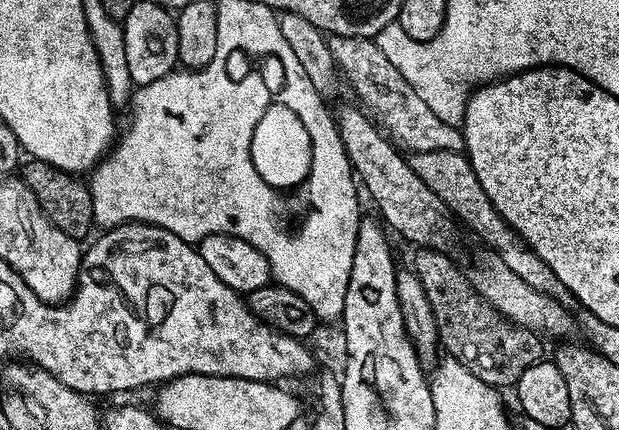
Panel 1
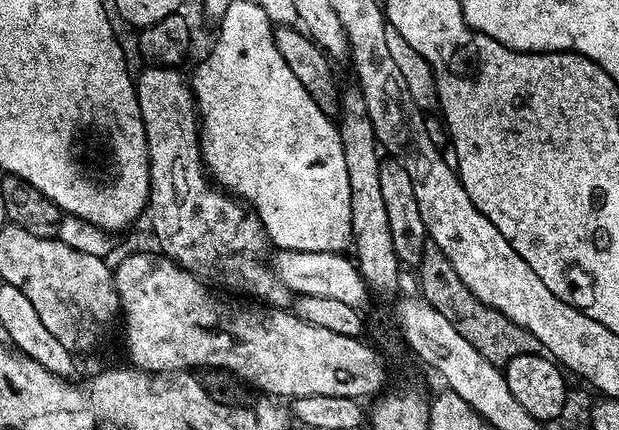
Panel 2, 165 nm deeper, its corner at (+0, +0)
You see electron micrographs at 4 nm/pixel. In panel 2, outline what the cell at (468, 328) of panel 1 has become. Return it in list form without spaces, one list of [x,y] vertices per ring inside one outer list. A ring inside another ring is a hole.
[[[430,239],[424,241],[418,279],[422,299],[434,306],[434,310],[438,310],[438,314],[442,314],[442,318],[446,318],[446,322],[450,322],[454,330],[458,330],[458,334],[462,334],[462,338],[466,338],[466,342],[470,342],[470,346],[474,346],[474,350],[478,350],[478,354],[482,354],[482,358],[491,364],[507,366],[519,356],[535,356],[545,351],[542,342],[534,334],[476,298],[454,272],[454,267],[439,246]]]

